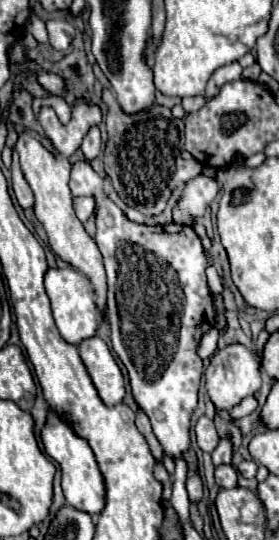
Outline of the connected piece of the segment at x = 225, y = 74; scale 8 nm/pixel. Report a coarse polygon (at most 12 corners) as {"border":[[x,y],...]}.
{"border":[[229,63],[219,67],[207,81],[205,97],[217,95],[221,85],[241,77],[241,65]]}

